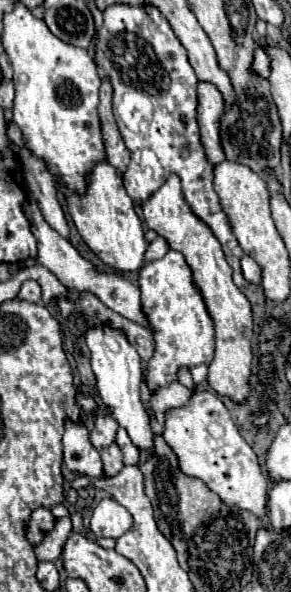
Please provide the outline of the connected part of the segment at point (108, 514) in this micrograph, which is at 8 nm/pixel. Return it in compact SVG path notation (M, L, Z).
M103 498L91 516L91 530L95 536L105 538L119 538L133 526L131 514L115 500L115 498Z

